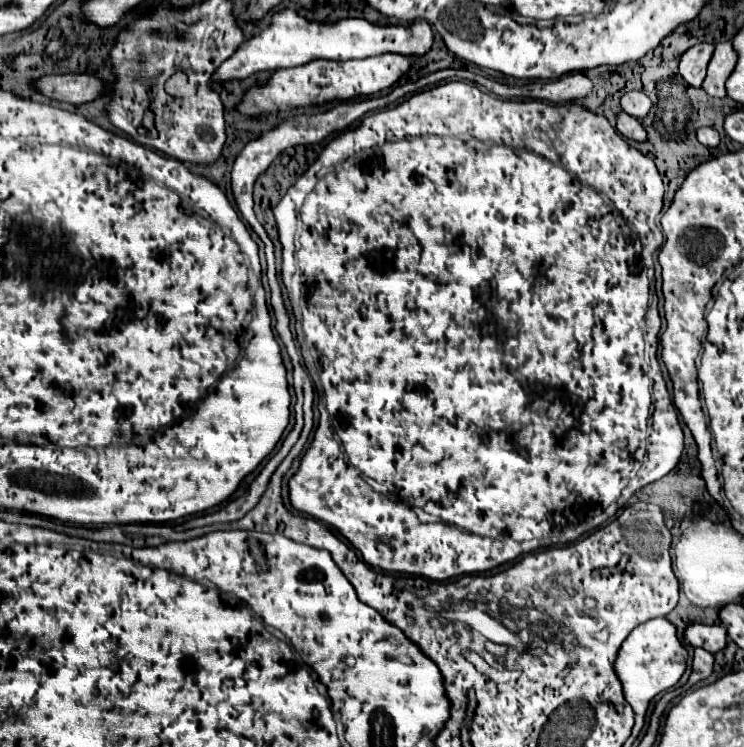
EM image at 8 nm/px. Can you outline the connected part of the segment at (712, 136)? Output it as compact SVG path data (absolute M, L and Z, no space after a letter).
M699 128L697 130L697 140L703 144L703 146L709 146L709 148L713 148L713 146L717 146L719 144L719 132L715 130L715 128Z

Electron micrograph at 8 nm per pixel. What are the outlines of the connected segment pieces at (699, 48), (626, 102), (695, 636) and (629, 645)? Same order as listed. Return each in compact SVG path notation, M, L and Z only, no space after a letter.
M697 44L681 56L679 72L689 86L701 88L701 84L705 80L705 74L707 74L707 64L713 56L713 50L715 50L713 44Z
M631 90L621 96L621 108L633 118L645 118L647 112L651 110L651 100L637 90Z
M689 624L685 628L685 642L691 646L699 646L711 654L723 650L727 646L727 634L721 626L705 626L705 624Z
M655 618L645 622L643 626L637 626L621 644L615 660L615 674L623 684L625 700L631 704L635 712L633 730L643 728L649 702L657 694L673 688L679 682L679 678L685 672L685 660L687 660L687 650L683 642L677 638L675 626L667 618Z

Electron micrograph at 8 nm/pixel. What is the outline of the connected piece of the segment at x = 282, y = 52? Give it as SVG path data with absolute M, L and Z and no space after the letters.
M281 10L271 18L271 24L265 26L255 38L241 44L239 50L225 60L213 74L213 82L227 82L227 80L245 80L255 72L263 70L279 70L279 68L293 68L303 66L311 60L353 60L353 58L369 58L379 54L401 54L419 58L427 54L433 46L433 32L427 22L419 20L405 26L377 26L367 20L347 18L333 26L323 26L319 22L311 22L301 18L295 10Z

